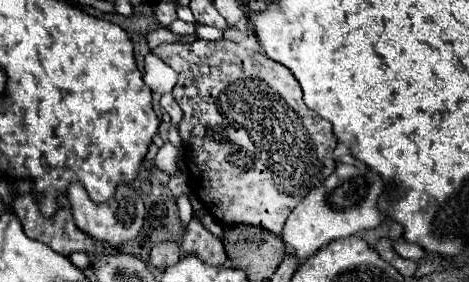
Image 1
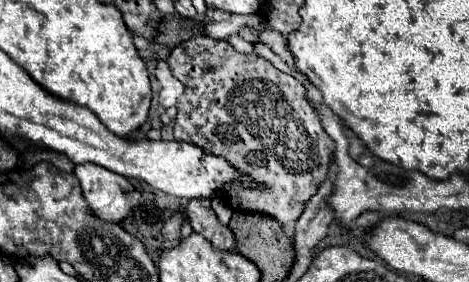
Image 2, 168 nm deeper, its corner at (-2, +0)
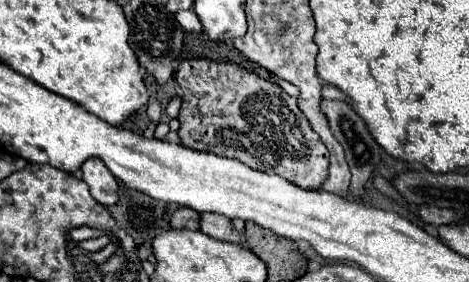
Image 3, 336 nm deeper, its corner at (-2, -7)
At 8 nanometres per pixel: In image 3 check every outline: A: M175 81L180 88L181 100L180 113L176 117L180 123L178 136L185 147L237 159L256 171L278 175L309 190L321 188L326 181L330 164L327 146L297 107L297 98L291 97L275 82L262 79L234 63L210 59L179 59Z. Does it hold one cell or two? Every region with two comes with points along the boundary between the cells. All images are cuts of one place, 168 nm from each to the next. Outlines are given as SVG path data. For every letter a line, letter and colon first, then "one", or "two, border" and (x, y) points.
A: one

